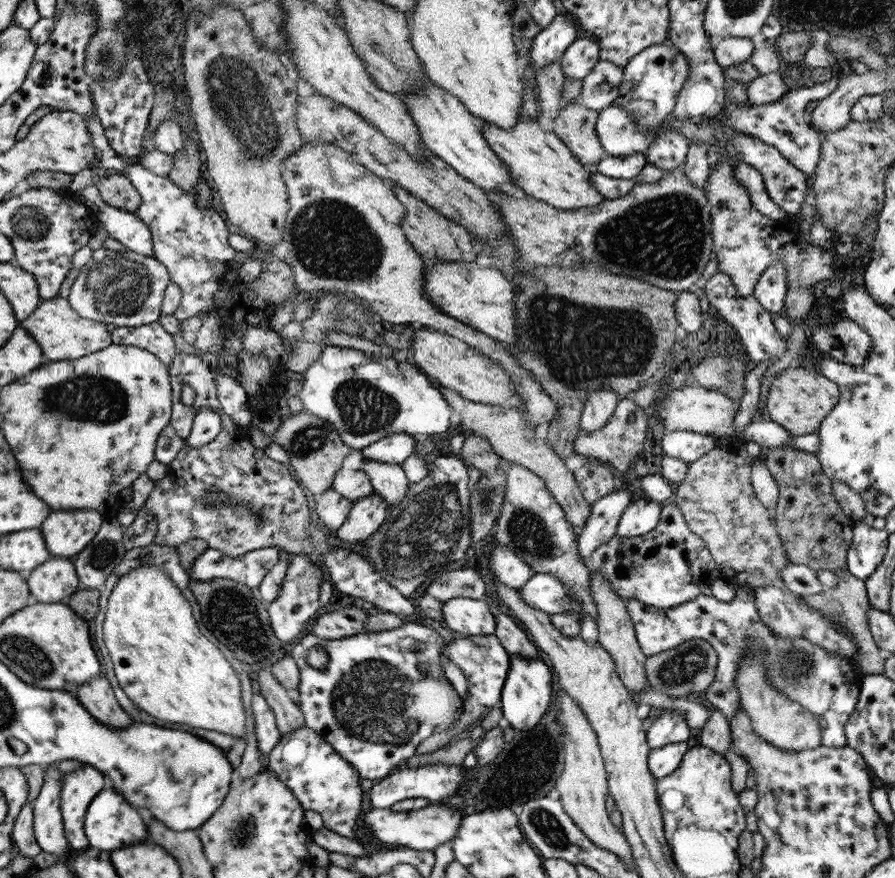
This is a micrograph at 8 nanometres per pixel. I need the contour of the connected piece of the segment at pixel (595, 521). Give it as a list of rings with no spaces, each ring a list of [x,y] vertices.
[[[622,485],[591,504],[590,518],[577,533],[580,555],[587,562],[591,555],[616,535],[618,521],[626,507],[633,502],[631,490]]]

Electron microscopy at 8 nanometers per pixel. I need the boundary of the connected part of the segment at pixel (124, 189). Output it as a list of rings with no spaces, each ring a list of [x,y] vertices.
[[[121,172],[97,179],[95,185],[98,187],[102,200],[110,206],[119,207],[121,211],[134,213],[142,204],[140,192]]]

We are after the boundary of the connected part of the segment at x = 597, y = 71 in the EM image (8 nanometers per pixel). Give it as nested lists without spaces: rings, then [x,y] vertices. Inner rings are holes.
[[[599,60],[583,79],[577,102],[592,110],[601,111],[612,105],[619,93],[623,71],[612,62]]]

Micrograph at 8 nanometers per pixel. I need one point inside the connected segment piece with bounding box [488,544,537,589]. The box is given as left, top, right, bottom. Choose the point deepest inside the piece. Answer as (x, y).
(503, 564)

